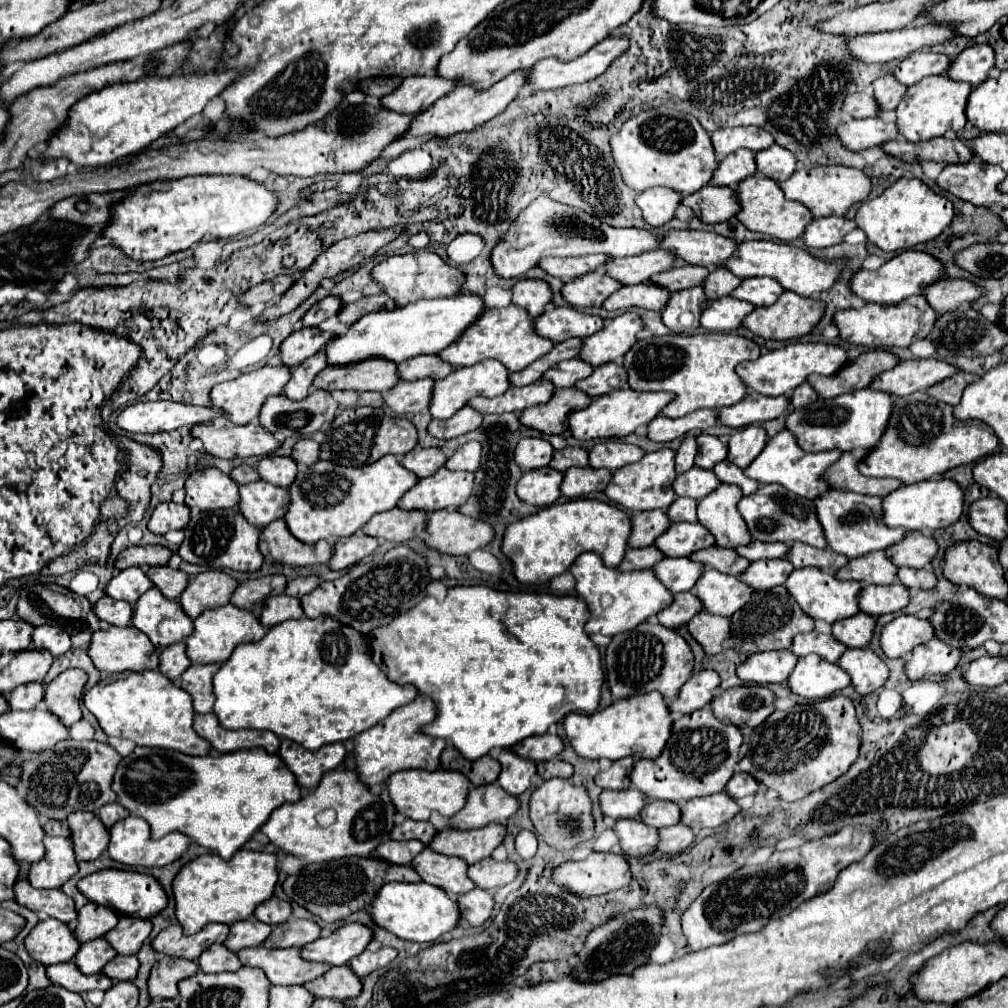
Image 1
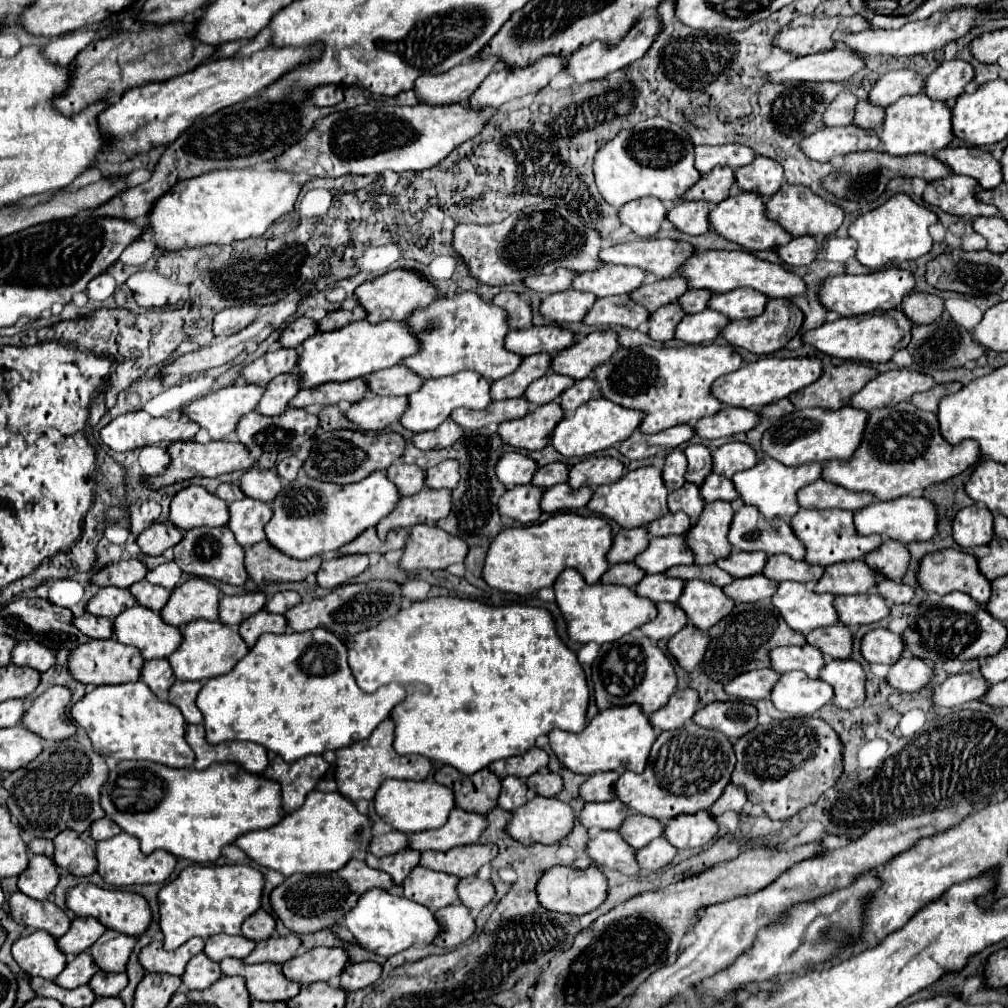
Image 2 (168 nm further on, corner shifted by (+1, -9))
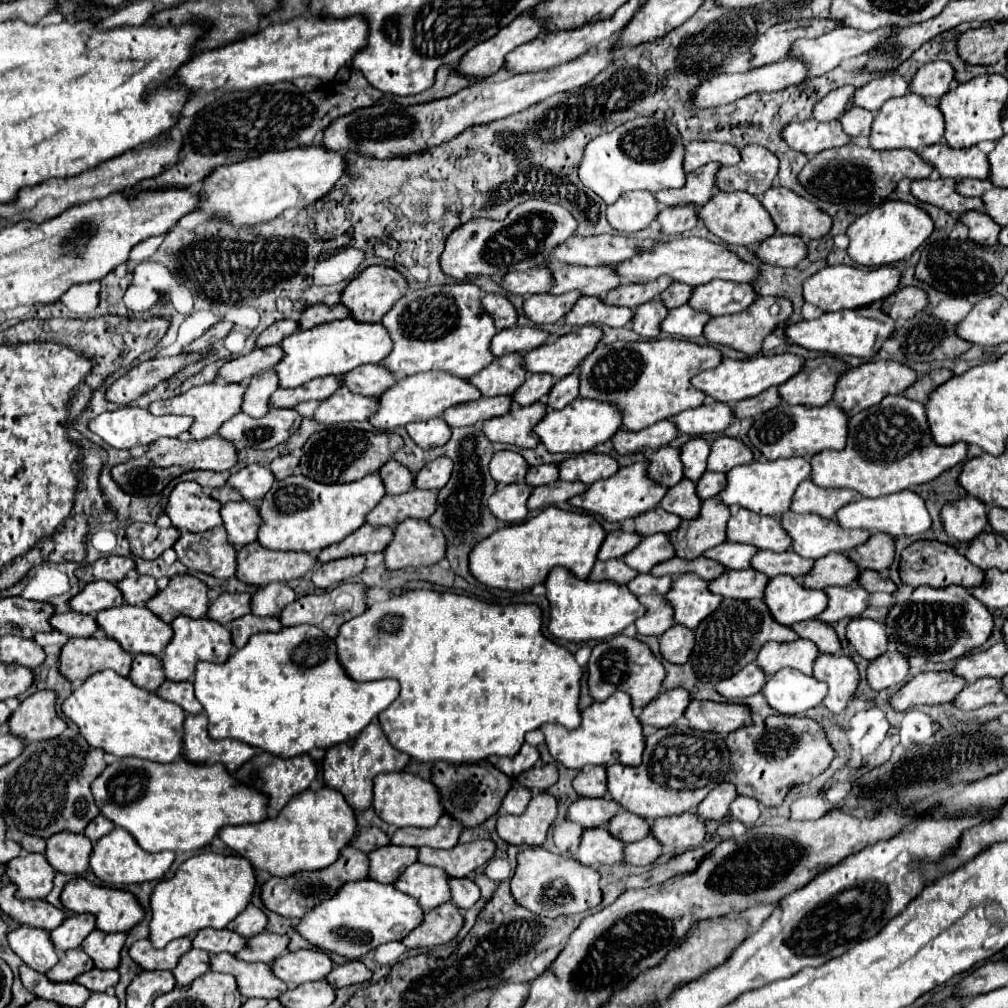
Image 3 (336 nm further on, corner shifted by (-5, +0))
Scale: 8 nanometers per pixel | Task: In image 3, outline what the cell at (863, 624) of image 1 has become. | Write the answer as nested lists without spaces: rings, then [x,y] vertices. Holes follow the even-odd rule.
[[[807,620],[807,622],[797,622],[795,626],[791,626],[799,638],[811,640],[821,654],[841,654],[841,644],[837,634],[823,622],[819,620]]]

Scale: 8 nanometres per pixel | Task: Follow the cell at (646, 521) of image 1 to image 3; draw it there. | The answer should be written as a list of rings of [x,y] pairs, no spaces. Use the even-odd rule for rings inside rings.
[[[609,532],[603,540],[603,546],[599,548],[597,558],[599,560],[613,560],[613,558],[623,558],[629,550],[633,550],[639,544],[641,536],[635,532]]]

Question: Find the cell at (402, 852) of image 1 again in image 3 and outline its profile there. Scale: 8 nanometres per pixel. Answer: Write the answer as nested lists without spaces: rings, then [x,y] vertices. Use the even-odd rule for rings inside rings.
[[[381,846],[369,856],[369,878],[381,884],[393,884],[399,874],[413,862],[417,862],[417,848],[409,846]]]

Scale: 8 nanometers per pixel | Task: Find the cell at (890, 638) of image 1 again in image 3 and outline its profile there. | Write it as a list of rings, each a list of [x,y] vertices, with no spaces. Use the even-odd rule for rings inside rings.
[[[853,618],[847,624],[847,642],[855,648],[859,656],[865,660],[877,658],[887,650],[887,632],[881,622],[867,618]]]

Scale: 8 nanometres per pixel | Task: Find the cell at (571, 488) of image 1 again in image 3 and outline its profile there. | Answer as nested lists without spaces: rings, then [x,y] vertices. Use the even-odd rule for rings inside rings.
[[[557,480],[555,484],[547,484],[547,486],[537,486],[537,488],[533,488],[533,492],[527,500],[527,508],[537,510],[543,506],[567,502],[569,498],[583,494],[585,490],[587,490],[587,486],[583,486],[583,482],[563,482],[563,480]]]

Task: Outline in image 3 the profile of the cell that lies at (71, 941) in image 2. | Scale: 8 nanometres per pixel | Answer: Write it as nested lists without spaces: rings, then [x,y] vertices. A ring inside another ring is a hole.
[[[77,914],[63,920],[61,926],[49,932],[51,942],[57,950],[65,952],[71,948],[79,948],[81,942],[95,930],[95,918],[91,914]]]

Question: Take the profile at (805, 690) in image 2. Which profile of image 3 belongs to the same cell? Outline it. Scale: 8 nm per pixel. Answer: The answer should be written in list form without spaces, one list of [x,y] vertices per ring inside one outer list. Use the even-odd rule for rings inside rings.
[[[783,668],[765,682],[761,694],[765,702],[779,714],[797,716],[823,702],[827,684],[799,674],[799,670]]]

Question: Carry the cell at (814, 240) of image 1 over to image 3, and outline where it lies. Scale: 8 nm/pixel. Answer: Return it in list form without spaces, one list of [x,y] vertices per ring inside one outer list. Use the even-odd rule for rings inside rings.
[[[773,234],[765,242],[761,242],[753,252],[763,264],[795,268],[803,258],[807,258],[807,244],[799,236]]]

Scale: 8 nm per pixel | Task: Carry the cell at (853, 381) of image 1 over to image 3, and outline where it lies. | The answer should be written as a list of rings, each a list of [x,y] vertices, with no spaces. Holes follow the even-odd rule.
[[[821,354],[813,360],[805,360],[803,368],[785,384],[777,386],[777,392],[787,404],[823,406],[831,400],[833,386],[847,366],[835,356]]]

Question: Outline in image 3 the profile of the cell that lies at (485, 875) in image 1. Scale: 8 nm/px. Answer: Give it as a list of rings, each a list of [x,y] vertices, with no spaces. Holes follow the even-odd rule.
[[[451,878],[449,886],[451,886],[451,902],[461,910],[471,908],[479,900],[477,884],[467,878]]]

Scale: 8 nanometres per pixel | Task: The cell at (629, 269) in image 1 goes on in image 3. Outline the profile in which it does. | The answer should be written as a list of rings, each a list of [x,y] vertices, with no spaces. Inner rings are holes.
[[[559,266],[553,270],[553,286],[549,294],[565,294],[577,290],[585,296],[603,296],[619,286],[613,266]],[[581,288],[581,290],[579,290]]]

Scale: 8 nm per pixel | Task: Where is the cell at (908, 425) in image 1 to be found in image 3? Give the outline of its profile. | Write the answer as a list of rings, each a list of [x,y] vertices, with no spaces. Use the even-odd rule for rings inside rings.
[[[887,396],[879,406],[851,416],[847,428],[847,446],[843,450],[823,450],[809,460],[811,480],[821,488],[849,488],[865,498],[879,498],[931,482],[967,456],[965,442],[935,446],[925,418],[925,406],[905,396]]]

